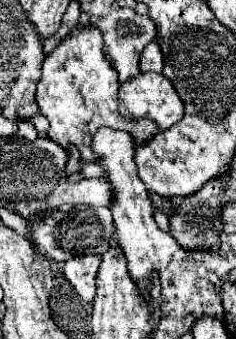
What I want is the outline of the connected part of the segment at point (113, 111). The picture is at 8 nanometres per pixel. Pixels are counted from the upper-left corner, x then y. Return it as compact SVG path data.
M87 26L83 30L73 28L71 32L73 34L63 38L55 52L45 58L41 80L35 92L35 100L41 108L41 114L49 120L47 138L57 142L65 150L69 150L69 146L75 146L83 160L97 162L99 156L93 154L91 140L101 126L125 130L127 134L131 134L135 146L141 146L153 136L157 136L159 128L155 122L127 122L127 118L119 114L119 80L111 64L105 60L103 36L99 34L99 30Z

